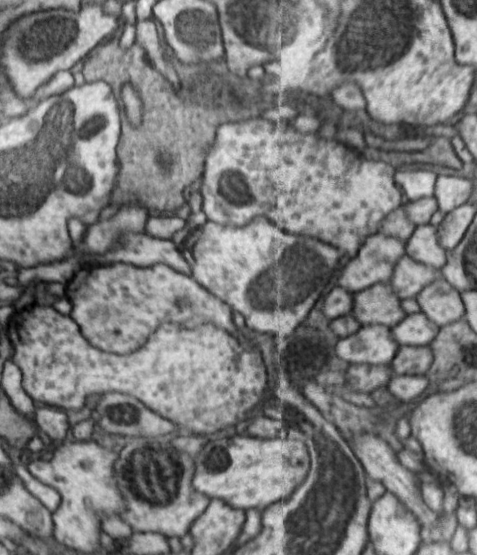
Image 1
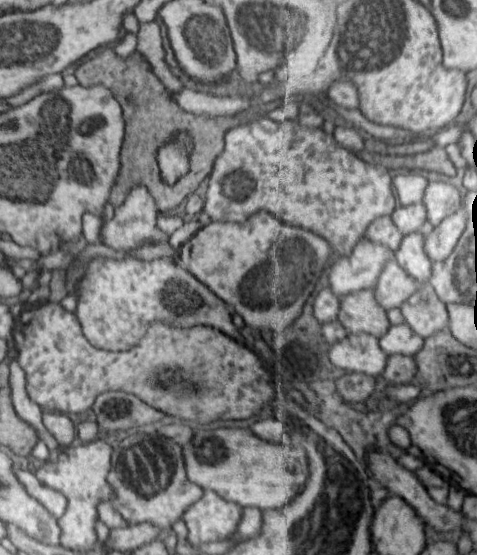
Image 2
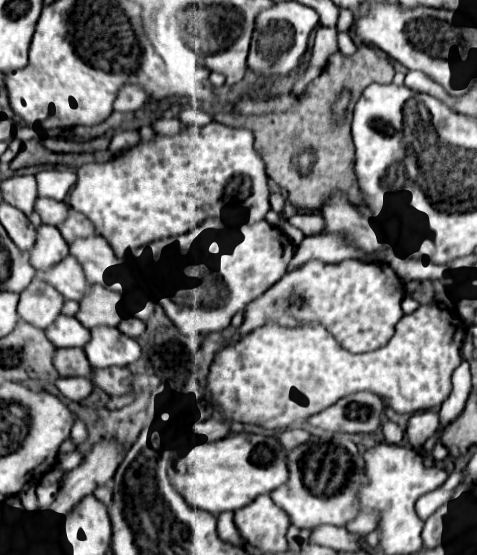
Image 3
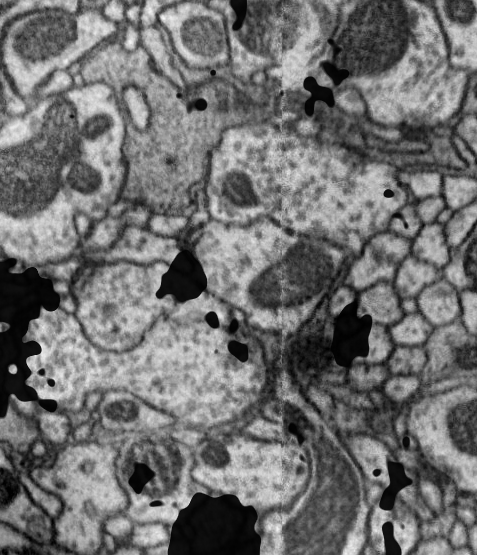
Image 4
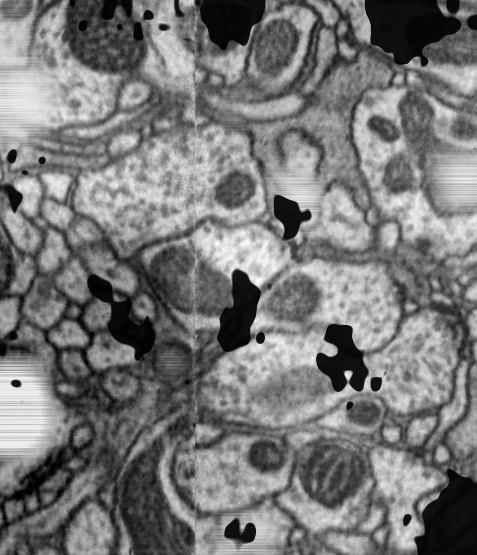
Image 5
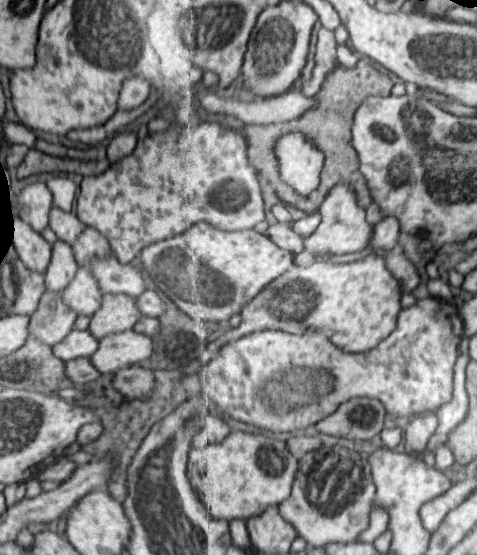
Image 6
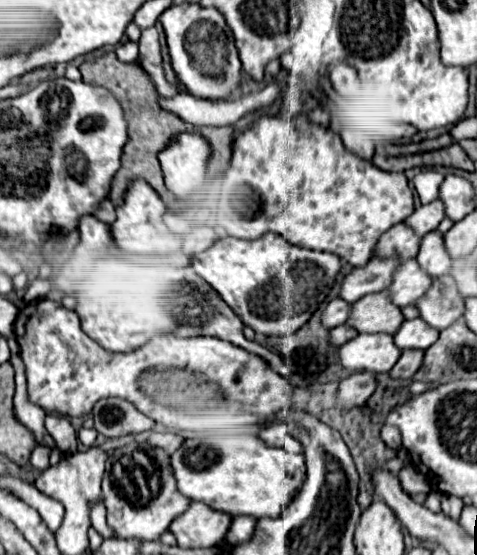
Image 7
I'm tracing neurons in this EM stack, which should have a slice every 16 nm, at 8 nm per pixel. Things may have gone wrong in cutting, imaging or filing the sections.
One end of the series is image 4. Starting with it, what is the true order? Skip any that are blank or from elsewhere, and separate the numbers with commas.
4, 1, 3, 2, 5, 6, 7

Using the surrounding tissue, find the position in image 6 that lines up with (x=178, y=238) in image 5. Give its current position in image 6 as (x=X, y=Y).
(x=173, y=238)

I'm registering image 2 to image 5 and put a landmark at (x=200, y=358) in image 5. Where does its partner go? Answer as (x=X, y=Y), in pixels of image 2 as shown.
(x=272, y=357)

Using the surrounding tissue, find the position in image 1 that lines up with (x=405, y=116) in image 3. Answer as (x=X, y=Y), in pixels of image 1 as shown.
(x=70, y=117)

